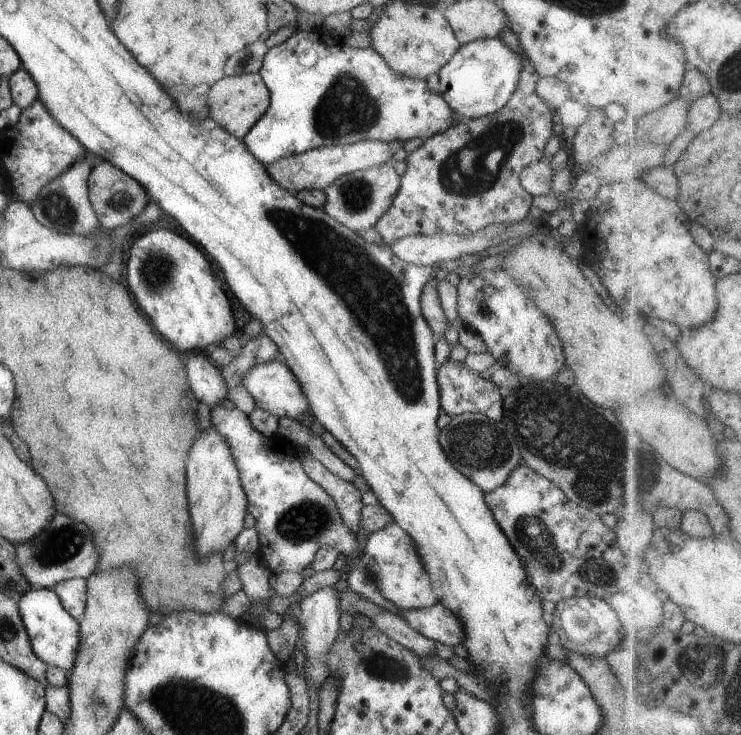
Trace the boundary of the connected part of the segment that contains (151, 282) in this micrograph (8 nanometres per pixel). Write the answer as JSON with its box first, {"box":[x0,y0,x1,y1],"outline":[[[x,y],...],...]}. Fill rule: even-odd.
{"box":[126,228,236,355],"outline":[[[158,228],[153,232],[142,230],[128,242],[130,252],[126,260],[126,284],[132,290],[138,308],[152,322],[154,330],[164,338],[176,351],[185,355],[192,352],[202,352],[209,346],[222,346],[223,342],[236,334],[232,306],[222,286],[216,284],[214,272],[206,256],[194,248],[184,236]]]}

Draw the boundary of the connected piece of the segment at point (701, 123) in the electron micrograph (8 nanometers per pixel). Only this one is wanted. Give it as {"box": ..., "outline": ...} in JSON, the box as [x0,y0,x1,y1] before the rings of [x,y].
{"box":[688,92,724,135],"outline":[[[713,92],[696,102],[691,103],[689,108],[688,130],[696,135],[712,128],[720,120],[724,107],[721,105],[720,98]]]}

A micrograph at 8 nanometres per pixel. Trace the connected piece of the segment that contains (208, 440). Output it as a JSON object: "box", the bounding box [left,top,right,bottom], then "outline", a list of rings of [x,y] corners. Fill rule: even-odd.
{"box":[186,426,248,558],"outline":[[[214,426],[200,433],[200,438],[192,445],[186,464],[186,494],[194,528],[194,550],[200,558],[208,558],[214,552],[226,550],[242,532],[248,501],[228,443]]]}

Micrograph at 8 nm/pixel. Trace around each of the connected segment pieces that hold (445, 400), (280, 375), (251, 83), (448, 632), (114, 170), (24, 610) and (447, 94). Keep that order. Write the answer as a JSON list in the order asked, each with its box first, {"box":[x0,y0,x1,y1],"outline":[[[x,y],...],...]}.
[{"box":[438,356,504,422],"outline":[[[447,356],[444,362],[439,363],[438,383],[439,401],[445,419],[464,413],[482,413],[493,421],[502,422],[504,394],[492,379],[484,379],[480,373],[468,370],[464,362],[456,362]]]},{"box":[242,360,310,424],"outline":[[[274,360],[269,363],[257,364],[250,369],[250,372],[247,372],[242,384],[254,398],[256,409],[262,409],[278,418],[287,416],[304,424],[304,418],[309,412],[310,405],[300,382],[297,382],[297,378],[284,363]]]},{"box":[208,72,270,139],"outline":[[[259,72],[225,76],[218,80],[218,82],[215,82],[208,91],[208,118],[219,124],[226,132],[234,135],[237,139],[243,139],[244,135],[266,112],[269,98],[270,91]]]},{"box":[401,602,465,646],"outline":[[[439,602],[428,608],[401,611],[401,617],[410,625],[430,640],[456,646],[463,641],[465,632],[461,622],[453,612],[446,609]]]},{"box":[88,160,150,231],"outline":[[[95,160],[88,175],[89,201],[102,229],[112,231],[136,218],[150,202],[145,188],[111,162]]]},{"box":[18,587,81,674],"outline":[[[44,587],[28,589],[18,600],[18,606],[33,653],[47,666],[62,668],[68,674],[79,651],[81,641],[79,621],[62,606],[55,592]]]},{"box":[437,37,522,120],"outline":[[[498,37],[464,43],[437,72],[437,92],[463,120],[494,114],[511,99],[513,90],[516,90],[522,57]]]}]

